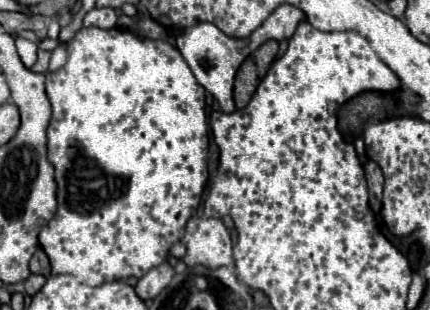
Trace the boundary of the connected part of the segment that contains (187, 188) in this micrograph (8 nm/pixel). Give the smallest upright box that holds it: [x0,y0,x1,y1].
[39,27,209,287]

